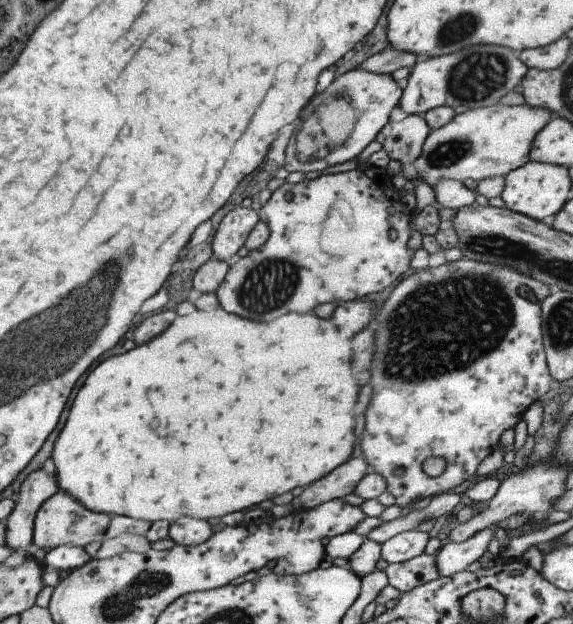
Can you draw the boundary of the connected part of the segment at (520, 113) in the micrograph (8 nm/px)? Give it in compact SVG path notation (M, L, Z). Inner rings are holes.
M497 103L490 107L475 107L466 112L456 114L445 126L431 130L422 146L421 156L414 162L416 173L425 183L434 188L434 184L441 179L456 180L483 180L491 177L504 177L512 170L526 165L530 161L530 150L540 130L553 119L552 110L547 107L522 105L507 106Z

